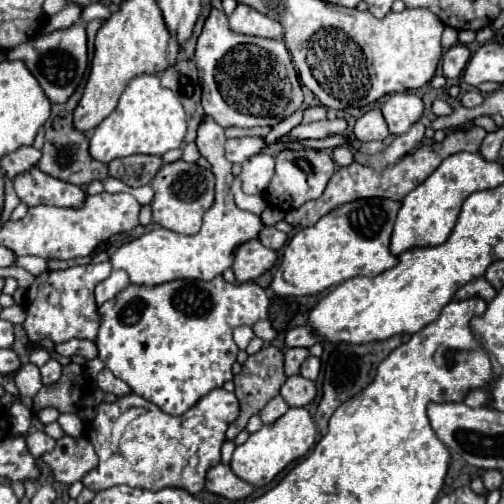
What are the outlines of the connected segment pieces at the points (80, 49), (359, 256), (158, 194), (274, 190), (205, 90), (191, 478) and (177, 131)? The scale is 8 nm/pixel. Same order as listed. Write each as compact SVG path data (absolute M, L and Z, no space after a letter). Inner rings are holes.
M76 23L76 25L68 27L68 29L52 31L52 33L46 33L46 35L38 35L38 37L30 39L30 41L24 41L18 47L14 47L12 51L8 51L6 59L8 61L22 59L26 63L26 67L30 69L30 73L38 79L40 87L44 89L46 97L52 103L68 101L68 97L74 93L74 89L82 81L86 65L88 65L84 25Z
M358 199L336 207L316 225L300 229L286 245L270 289L280 297L316 295L350 277L376 277L394 267L398 259L390 253L390 233L398 205L390 199Z
M174 161L170 165L162 165L162 169L152 179L154 201L152 201L152 217L154 223L176 231L180 235L194 235L200 231L204 213L214 203L214 175L212 171L186 161Z
M316 149L280 151L276 155L276 173L264 193L264 199L268 201L270 207L276 207L280 211L296 209L310 199L318 199L324 193L332 173L334 173L334 161L326 151L316 151Z
M212 9L204 21L204 29L196 43L194 63L198 67L198 75L202 83L202 107L206 115L210 115L224 129L226 127L256 127L256 125L274 127L278 121L294 113L304 101L304 95L298 83L298 73L292 65L292 59L284 41L234 33L228 27L226 13L222 13L220 9Z
M222 387L212 389L188 413L184 413L184 417L192 417L192 415L204 417L204 421L194 429L182 429L180 417L162 413L156 405L148 403L146 399L142 399L136 393L122 395L114 403L100 403L96 407L96 417L92 421L92 427L88 431L88 441L92 443L94 451L98 455L98 467L92 469L90 473L86 473L82 477L82 483L84 483L84 487L88 487L92 491L110 489L114 485L124 483L128 487L140 487L140 489L150 489L150 491L160 491L164 487L178 487L178 489L188 491L190 495L196 495L204 489L206 471L220 463L220 447L224 443L226 427L238 417L238 411L240 411L238 399L234 397L234 393L228 393ZM130 407L148 407L150 409L148 411L148 415L150 415L150 449L146 449L146 461L142 461L142 459L128 461L128 463L132 463L134 469L126 469L124 467L126 459L120 457L118 453L110 451L112 425Z
M140 75L134 77L120 101L118 107L94 129L90 139L90 155L96 161L110 163L128 155L164 155L170 149L178 149L184 143L186 135L186 115L176 93L160 85L158 75Z

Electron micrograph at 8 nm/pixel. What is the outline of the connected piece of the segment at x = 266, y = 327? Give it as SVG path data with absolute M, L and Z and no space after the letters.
M258 321L258 325L254 325L252 329L254 329L256 337L260 337L262 341L274 341L276 339L276 331L272 329L270 321Z

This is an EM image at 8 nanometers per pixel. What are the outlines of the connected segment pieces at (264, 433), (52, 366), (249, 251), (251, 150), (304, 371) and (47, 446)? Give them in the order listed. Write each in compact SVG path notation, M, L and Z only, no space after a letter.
M292 407L278 421L264 425L260 431L252 433L246 443L238 445L234 449L230 467L246 483L262 487L262 485L268 485L270 481L274 481L274 477L284 467L288 467L292 461L304 457L310 451L310 447L314 445L314 441L316 441L316 425L314 425L310 413L304 407Z
M50 359L44 367L40 367L40 375L42 375L44 385L52 385L52 383L56 383L60 379L62 365L56 359Z
M250 239L236 249L232 271L236 275L236 281L244 283L266 273L274 261L276 253L272 249L266 249L258 239Z
M242 137L226 141L226 159L230 163L244 163L252 155L258 155L266 149L264 137Z
M308 357L308 359L302 363L300 375L314 381L314 379L318 377L318 371L320 371L320 359L318 359L318 357Z
M36 431L36 433L30 433L26 437L26 445L28 445L28 451L40 459L44 453L48 453L50 449L54 449L56 441L52 437L48 437L44 431Z

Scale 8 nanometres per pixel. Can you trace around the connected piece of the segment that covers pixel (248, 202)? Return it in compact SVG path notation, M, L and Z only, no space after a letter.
M234 177L234 183L232 183L232 193L234 193L234 201L240 209L244 211L250 211L250 213L256 213L260 215L264 209L266 209L266 201L260 197L260 195L246 195L242 191L242 183L238 177Z

